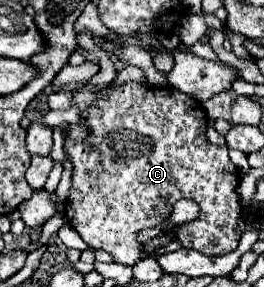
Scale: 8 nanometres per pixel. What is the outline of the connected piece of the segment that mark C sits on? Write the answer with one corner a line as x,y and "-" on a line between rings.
124,83
122,87
118,87
114,93
110,93
106,99
98,99
96,101
96,95
98,91
88,91
88,89
76,89
76,95
74,95
74,103
84,107
84,117
86,117
86,123
90,125
92,129
92,143
82,143
82,141
70,141
64,145
66,153
70,155
72,163
74,163
74,173
72,173
72,189
70,189
70,195
68,195
68,203
66,203
66,219
68,223
80,233
80,237
90,245
90,247
98,247
98,249
104,249
108,251
116,263
120,265
136,265
140,261
140,255
142,255
142,243
138,241
138,233
142,229
150,229
150,227
158,227
162,223
166,223
170,219
170,213
172,213
172,207
178,199
192,199
198,203
200,207
200,217
186,223
184,227
178,227
178,235
174,235
174,239
184,247
184,249
196,249
204,255
226,255
230,251
234,251
238,245
240,245
240,233
236,231
238,223
244,219
244,205
240,205
240,197
236,193
236,187
240,183
240,169
230,161
228,157
228,147
226,145
212,145
206,137
206,127
208,127
208,117
206,117
206,111
204,107
200,105
200,101
192,99
190,95
174,89
174,87
150,87
150,85
144,85
144,83

